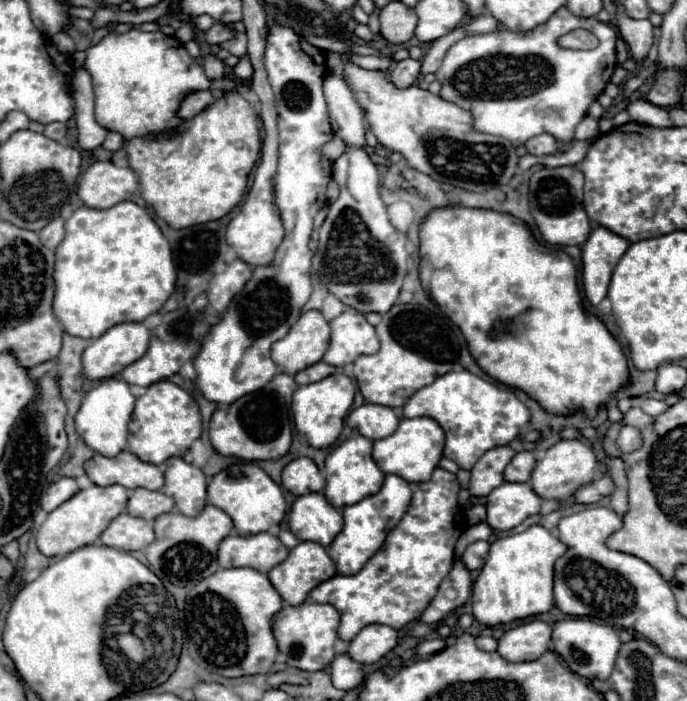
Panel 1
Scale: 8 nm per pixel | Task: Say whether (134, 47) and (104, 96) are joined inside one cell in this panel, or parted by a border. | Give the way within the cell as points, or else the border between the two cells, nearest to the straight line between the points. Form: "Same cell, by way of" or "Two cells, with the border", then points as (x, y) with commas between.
Same cell, by way of (110, 75)

